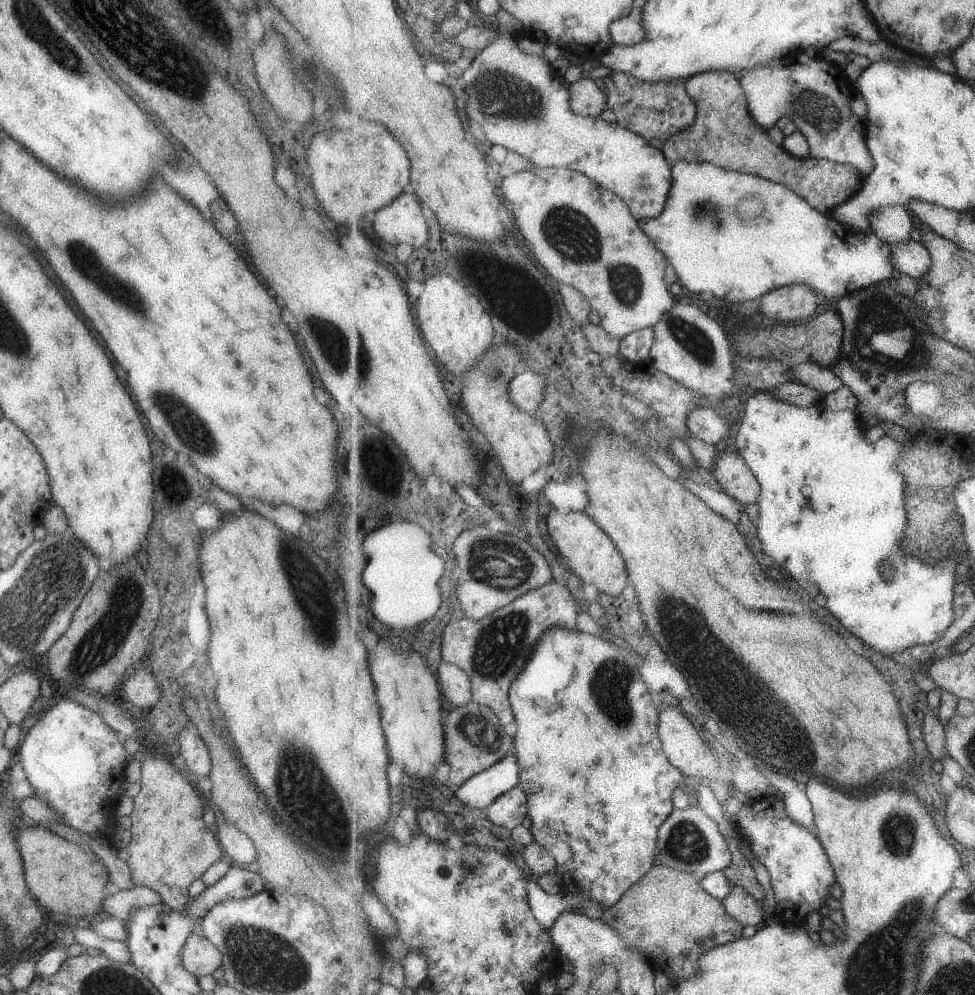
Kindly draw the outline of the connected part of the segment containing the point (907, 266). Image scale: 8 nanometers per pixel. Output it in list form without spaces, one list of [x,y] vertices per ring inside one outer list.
[[[907,240],[899,242],[892,249],[892,261],[898,273],[903,273],[913,278],[920,279],[932,267],[931,251],[922,241]]]

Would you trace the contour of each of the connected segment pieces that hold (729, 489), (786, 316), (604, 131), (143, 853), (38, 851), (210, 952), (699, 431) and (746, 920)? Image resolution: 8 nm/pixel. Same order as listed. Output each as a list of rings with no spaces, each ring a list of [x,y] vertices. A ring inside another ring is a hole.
[[[738,450],[729,451],[715,461],[713,474],[729,497],[743,504],[757,502],[761,494],[761,484]]]
[[[790,284],[777,288],[759,298],[761,314],[782,323],[805,320],[819,308],[817,291],[806,284]]]
[[[501,31],[499,38],[480,51],[463,73],[465,110],[468,118],[479,124],[487,144],[498,144],[507,151],[516,152],[537,168],[571,168],[589,174],[589,178],[599,186],[605,186],[625,198],[638,221],[659,216],[665,210],[673,188],[672,164],[667,162],[659,145],[618,122],[575,114],[571,106],[570,85],[565,84],[563,76],[547,62],[545,56],[525,54],[517,46],[519,42],[511,32]]]
[[[125,740],[123,748],[127,752],[128,758],[134,758],[140,766],[140,790],[133,800],[133,812],[129,815],[131,826],[131,840],[127,843],[126,851],[128,859],[126,864],[131,873],[131,882],[134,885],[147,887],[154,890],[165,906],[171,910],[183,912],[183,908],[189,902],[187,894],[188,886],[215,862],[220,860],[219,856],[224,856],[222,847],[214,835],[211,827],[206,826],[201,819],[204,814],[203,806],[199,796],[195,794],[197,788],[193,788],[185,781],[185,778],[179,774],[170,759],[163,760],[163,756],[153,756],[147,754],[145,750],[141,751],[139,740]]]
[[[23,820],[15,826],[13,836],[21,855],[25,884],[44,912],[78,920],[103,911],[101,902],[106,896],[104,888],[109,874],[94,852],[84,851],[50,830]]]
[[[194,932],[185,938],[181,948],[181,964],[194,977],[211,974],[222,961],[221,952],[200,932]]]
[[[697,406],[689,414],[687,426],[691,435],[714,445],[729,438],[732,423],[727,417],[721,416],[715,408],[712,410],[711,407]]]
[[[734,886],[733,892],[729,896],[725,896],[722,902],[729,914],[741,922],[745,926],[757,927],[765,914],[763,914],[763,908],[761,902],[757,902],[757,898],[751,892],[747,891],[747,888],[743,886]]]

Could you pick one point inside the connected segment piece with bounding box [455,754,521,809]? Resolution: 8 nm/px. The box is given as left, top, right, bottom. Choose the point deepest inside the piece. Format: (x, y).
(482, 790)

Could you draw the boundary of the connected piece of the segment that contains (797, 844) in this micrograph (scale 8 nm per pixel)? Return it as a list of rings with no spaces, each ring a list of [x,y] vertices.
[[[769,795],[752,802],[748,800],[736,817],[738,836],[746,839],[769,875],[775,903],[774,923],[806,927],[807,913],[815,909],[819,909],[820,913],[825,911],[826,901],[831,897],[829,887],[837,882],[837,872],[820,838],[789,816],[787,806],[779,795]]]

